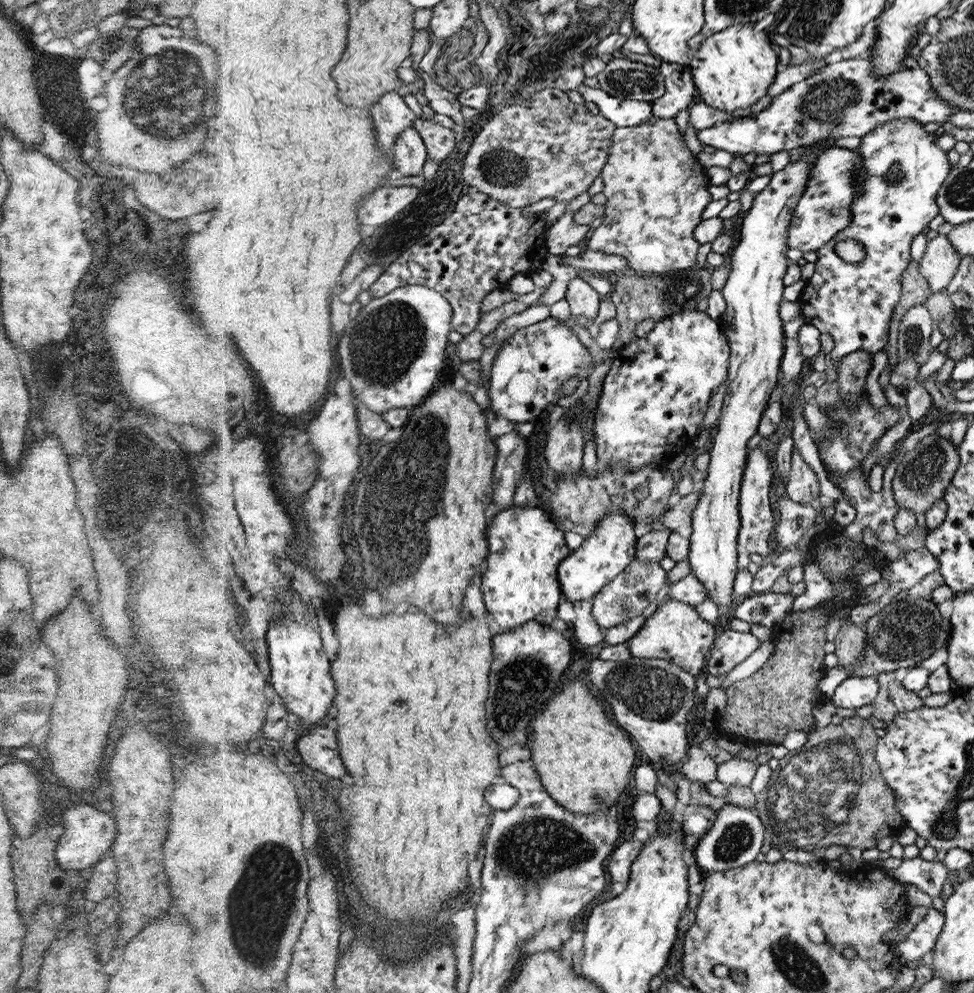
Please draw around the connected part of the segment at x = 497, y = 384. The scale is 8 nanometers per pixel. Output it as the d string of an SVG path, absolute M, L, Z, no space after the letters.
M553 317L516 330L500 345L493 360L488 380L490 411L513 423L531 421L548 404L559 400L560 385L564 381L574 376L580 380L588 378L594 370L590 368L592 361L594 356L572 330L564 328L564 322Z

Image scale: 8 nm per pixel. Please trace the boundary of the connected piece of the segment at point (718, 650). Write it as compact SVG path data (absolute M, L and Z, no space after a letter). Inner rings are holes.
M728 628L718 635L710 649L710 656L706 661L707 674L718 676L728 673L744 662L758 646L761 640L751 632L736 632Z

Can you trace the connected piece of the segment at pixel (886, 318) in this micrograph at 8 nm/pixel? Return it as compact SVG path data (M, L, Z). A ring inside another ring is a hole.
M910 118L884 122L862 139L862 145L856 150L863 156L865 166L860 174L856 174L858 189L852 210L854 223L846 226L834 237L833 243L842 242L844 239L858 240L866 248L866 258L860 262L845 262L834 252L833 243L822 246L821 250L816 250L818 258L814 262L814 274L807 280L807 285L797 300L806 323L820 329L820 334L830 334L834 339L834 348L827 356L827 380L830 382L837 380L836 362L840 362L844 356L861 349L873 357L876 352L880 352L880 348L886 346L892 312L896 308L896 302L903 296L901 279L909 268L910 244L922 232L922 228L926 228L928 222L938 214L937 194L950 172L946 154L936 144L936 134L927 133L922 122Z

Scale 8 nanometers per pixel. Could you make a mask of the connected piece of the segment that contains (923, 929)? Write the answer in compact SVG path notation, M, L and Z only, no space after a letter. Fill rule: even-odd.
M930 903L928 913L916 927L904 938L904 942L895 945L896 956L900 964L906 966L909 961L918 962L928 952L934 950L936 939L944 924L944 915L940 908Z

